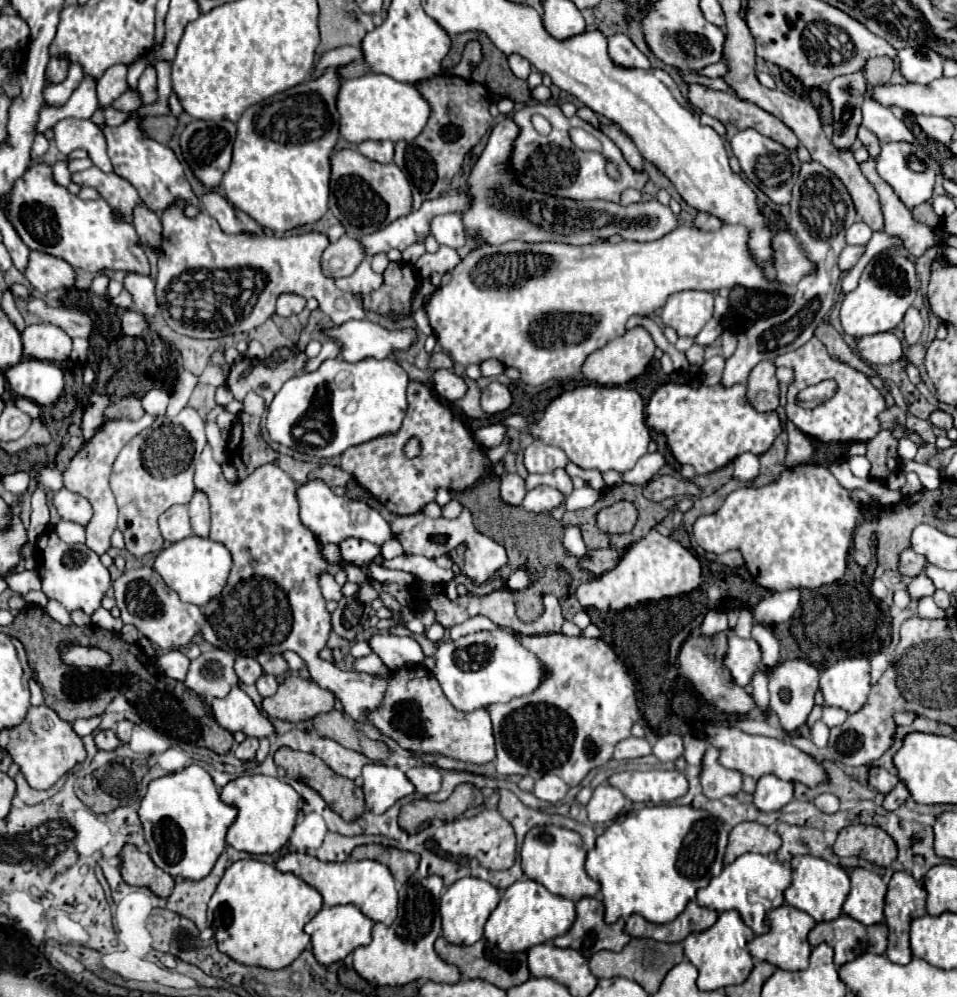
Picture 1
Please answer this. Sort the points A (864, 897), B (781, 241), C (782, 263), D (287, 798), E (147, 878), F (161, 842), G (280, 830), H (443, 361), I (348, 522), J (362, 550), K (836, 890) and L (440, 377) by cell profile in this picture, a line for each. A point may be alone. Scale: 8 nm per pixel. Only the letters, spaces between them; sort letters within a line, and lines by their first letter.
A
B C
D G
E
F
H
I
J
K
L

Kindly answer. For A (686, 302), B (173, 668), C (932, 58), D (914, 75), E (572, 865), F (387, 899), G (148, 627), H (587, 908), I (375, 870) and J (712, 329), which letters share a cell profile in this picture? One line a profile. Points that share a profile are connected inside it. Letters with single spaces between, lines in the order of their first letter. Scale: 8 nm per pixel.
A
B
C D
E
F I
G
H
J

